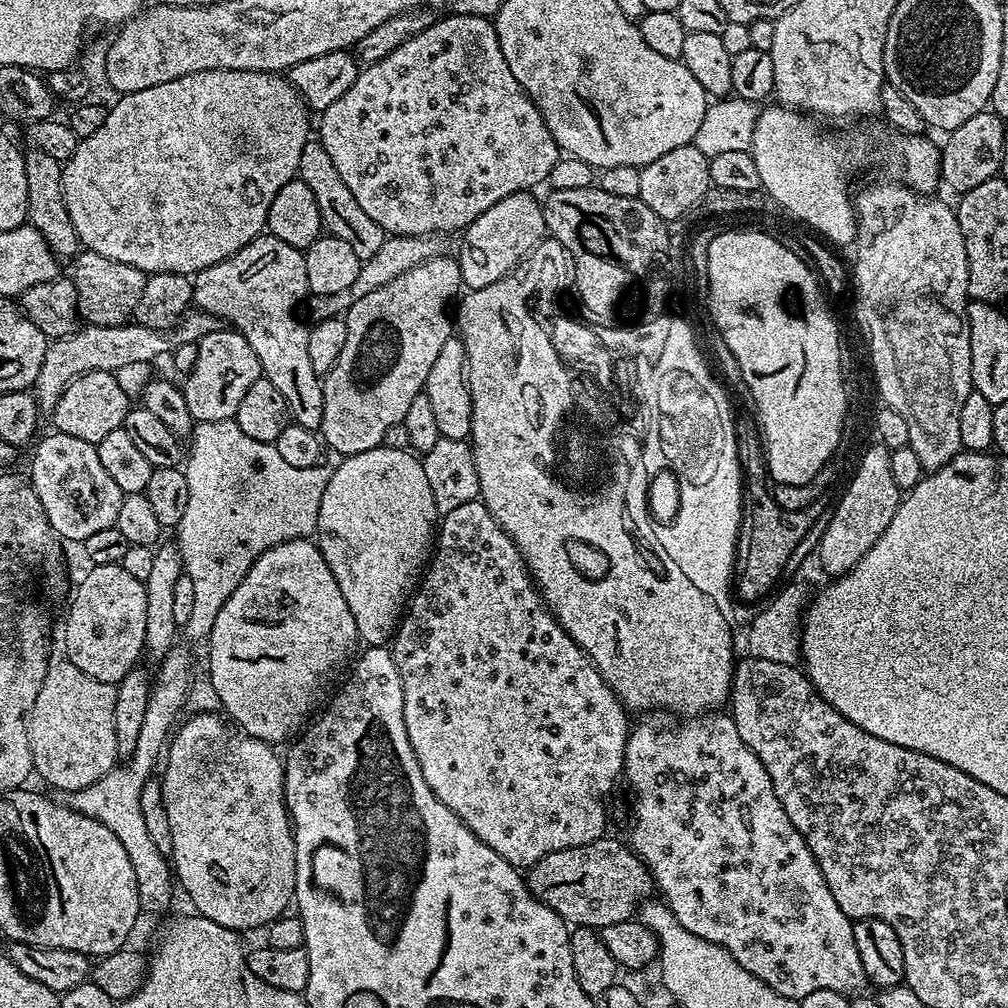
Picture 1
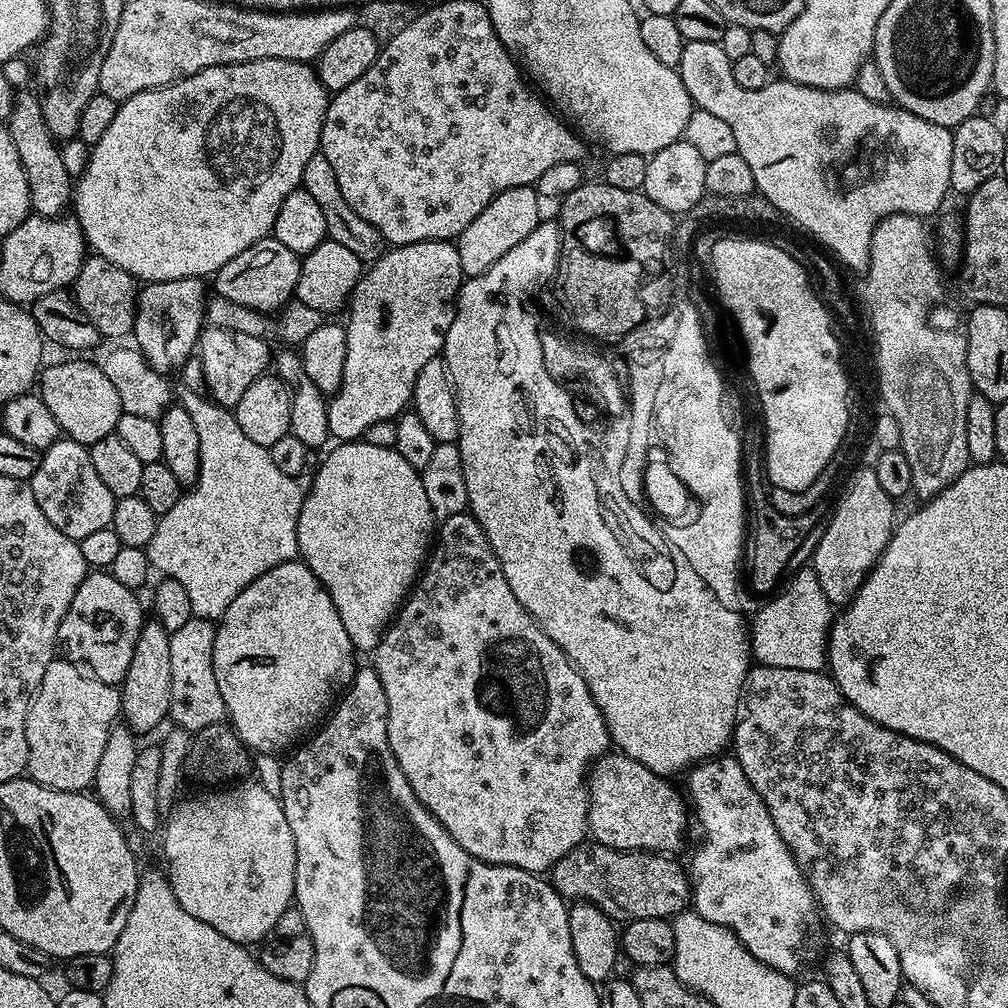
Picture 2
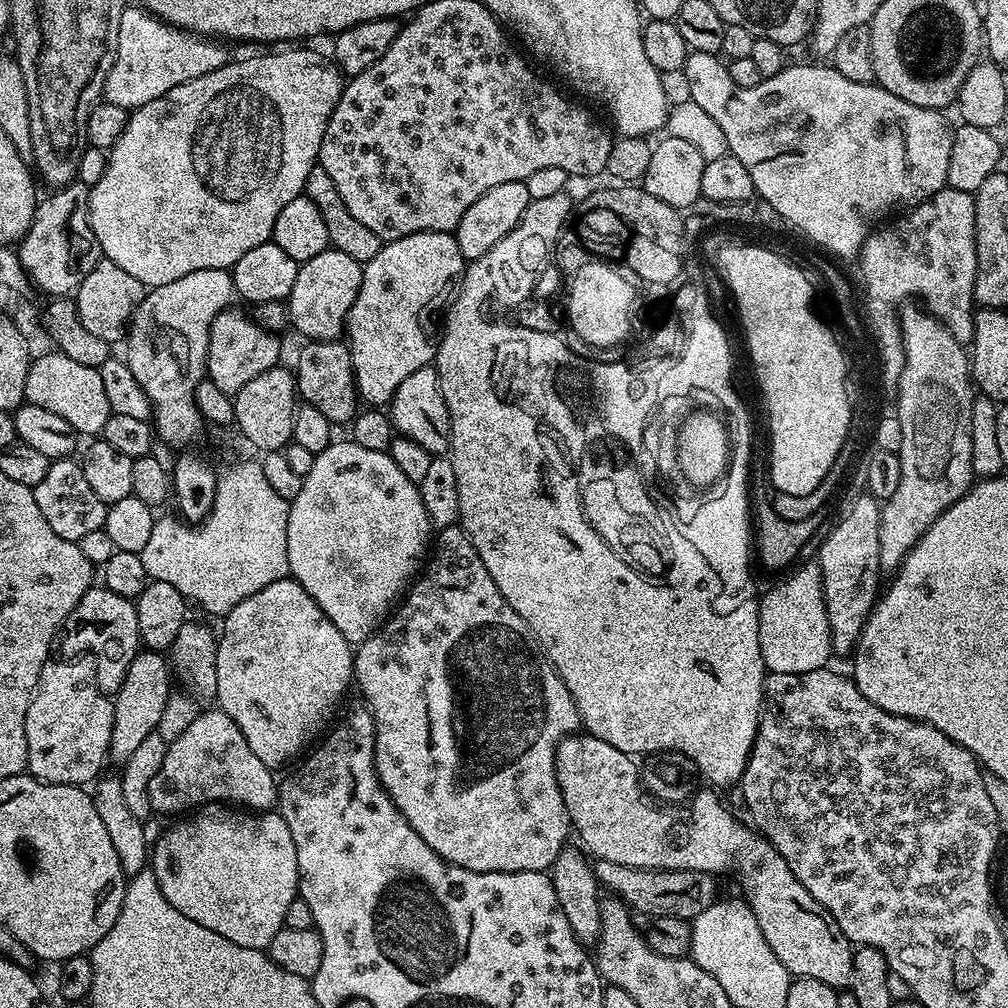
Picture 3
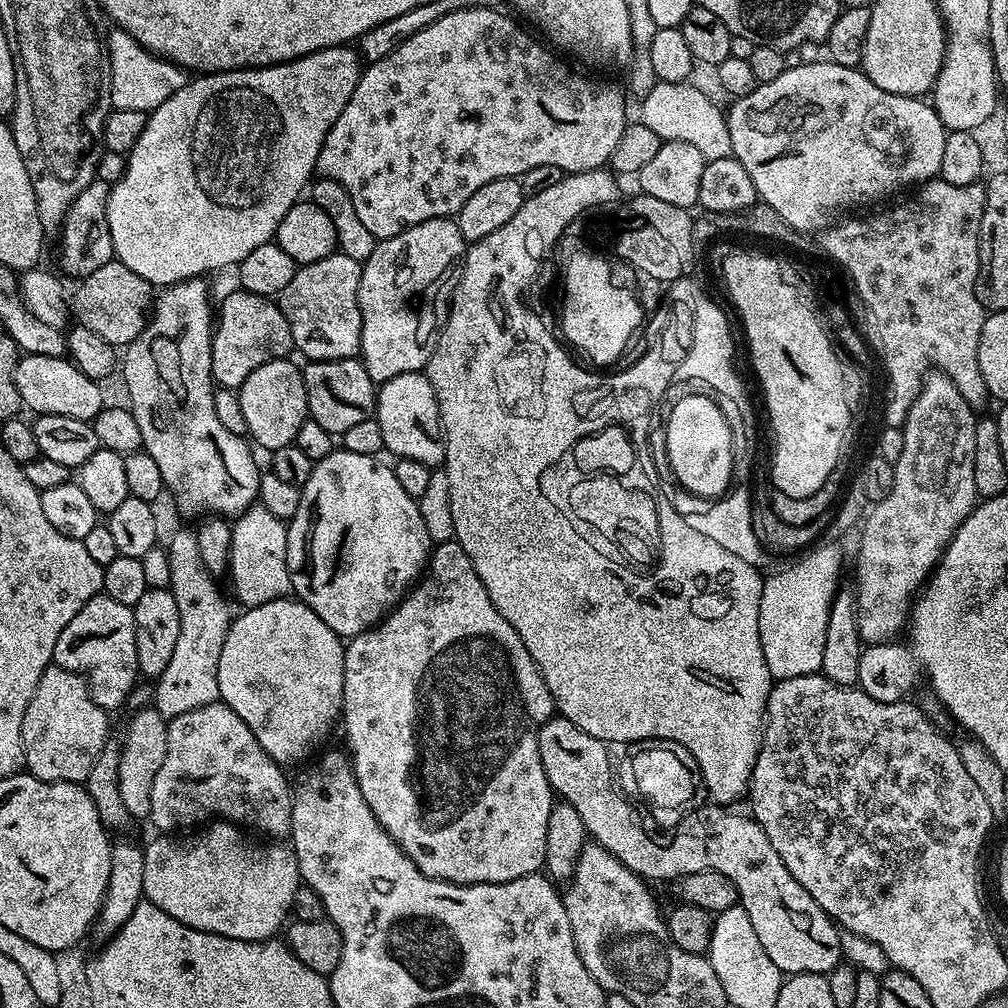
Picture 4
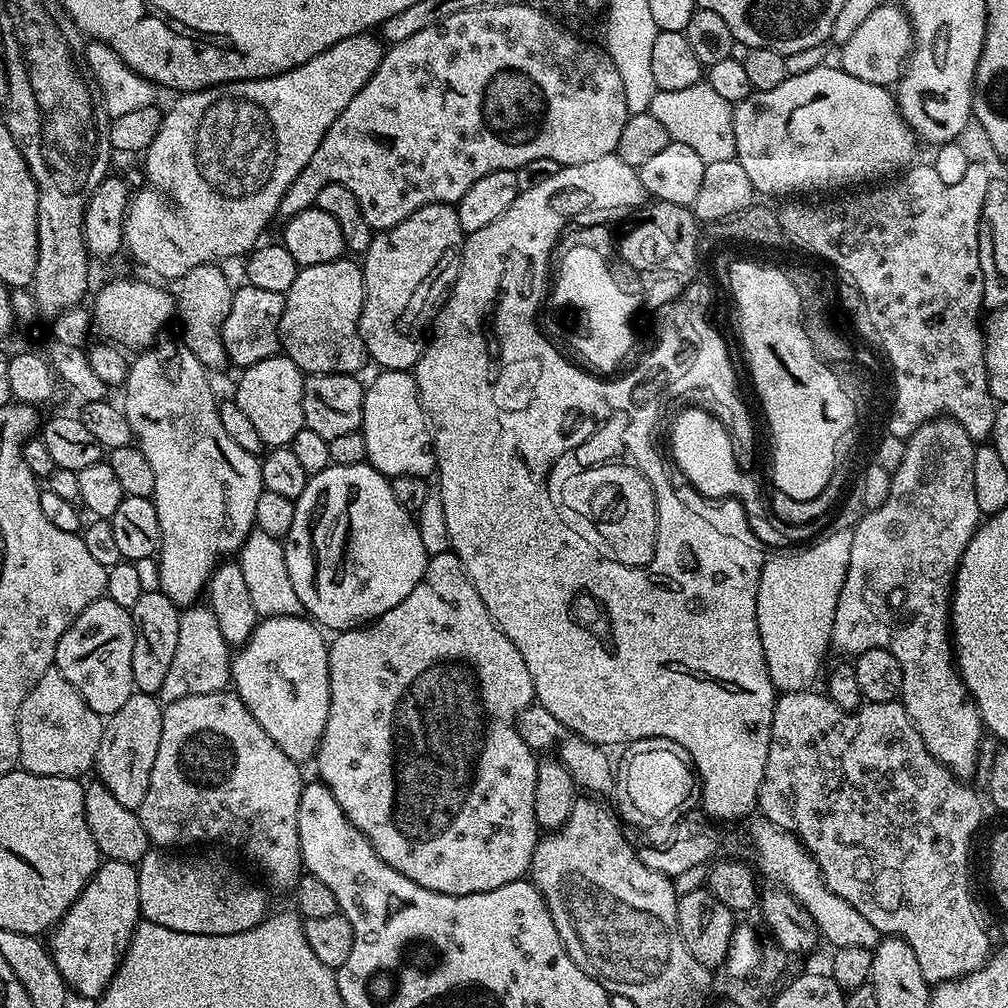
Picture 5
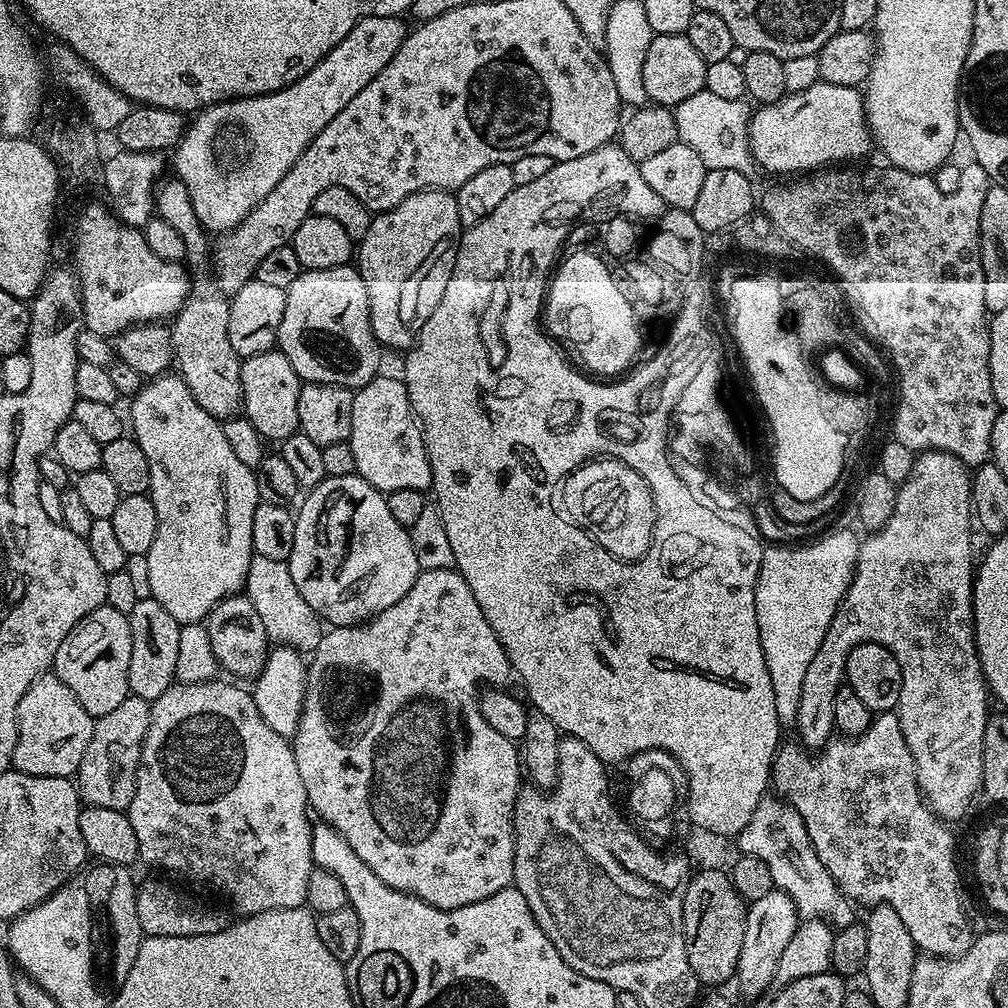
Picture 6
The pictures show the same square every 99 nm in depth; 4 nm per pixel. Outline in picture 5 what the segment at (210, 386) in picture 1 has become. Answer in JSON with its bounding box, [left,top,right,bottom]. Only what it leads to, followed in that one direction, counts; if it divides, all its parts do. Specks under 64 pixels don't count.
[222,283,284,370]

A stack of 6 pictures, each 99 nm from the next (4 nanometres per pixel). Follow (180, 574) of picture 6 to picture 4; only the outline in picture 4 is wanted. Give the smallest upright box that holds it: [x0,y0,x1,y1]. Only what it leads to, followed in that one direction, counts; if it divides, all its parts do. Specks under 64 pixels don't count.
[122,278,261,518]

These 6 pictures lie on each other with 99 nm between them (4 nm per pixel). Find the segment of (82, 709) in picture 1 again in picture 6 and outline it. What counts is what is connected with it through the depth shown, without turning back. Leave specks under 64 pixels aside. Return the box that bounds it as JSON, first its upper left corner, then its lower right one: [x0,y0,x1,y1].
[12,671,94,777]

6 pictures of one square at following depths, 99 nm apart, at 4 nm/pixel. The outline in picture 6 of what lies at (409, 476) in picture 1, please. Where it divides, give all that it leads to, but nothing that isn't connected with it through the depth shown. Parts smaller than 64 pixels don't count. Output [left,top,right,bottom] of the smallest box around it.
[286,474,421,626]

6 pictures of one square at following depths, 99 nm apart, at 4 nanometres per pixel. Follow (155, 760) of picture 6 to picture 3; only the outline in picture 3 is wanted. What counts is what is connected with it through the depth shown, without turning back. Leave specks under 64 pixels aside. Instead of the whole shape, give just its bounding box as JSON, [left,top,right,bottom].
[150,711,278,813]

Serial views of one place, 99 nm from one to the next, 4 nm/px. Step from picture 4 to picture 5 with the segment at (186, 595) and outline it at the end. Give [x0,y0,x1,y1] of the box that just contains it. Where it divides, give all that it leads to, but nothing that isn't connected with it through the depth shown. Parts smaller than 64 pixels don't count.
[158,604,231,706]

